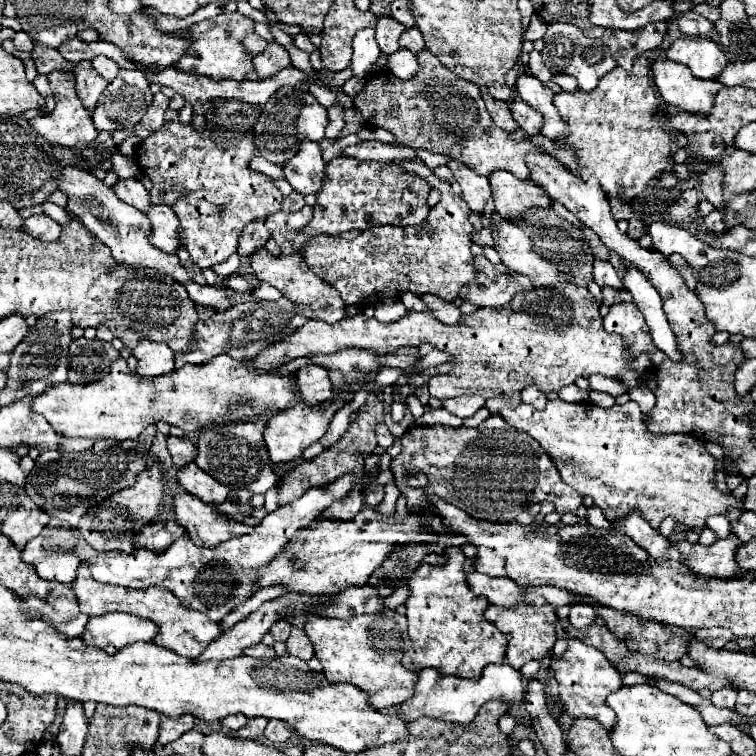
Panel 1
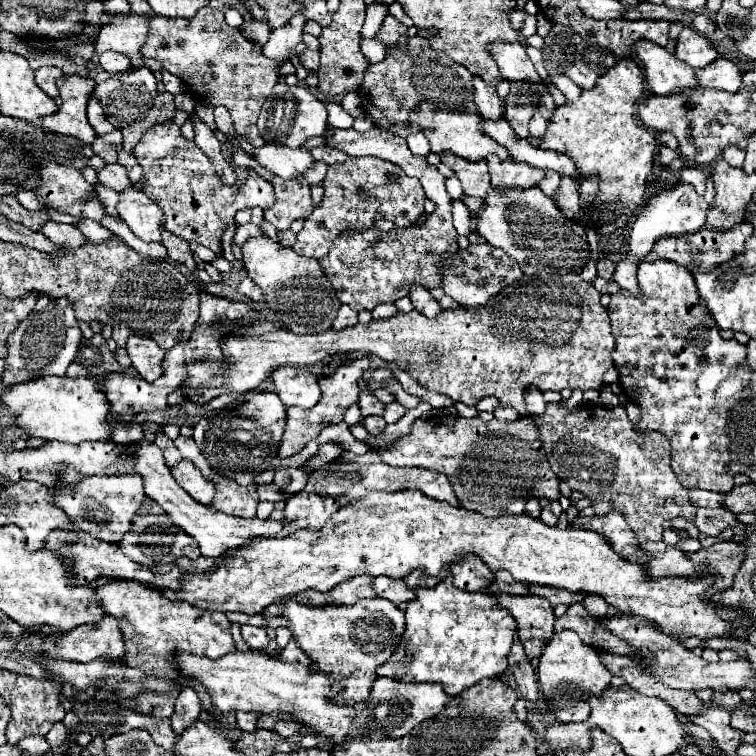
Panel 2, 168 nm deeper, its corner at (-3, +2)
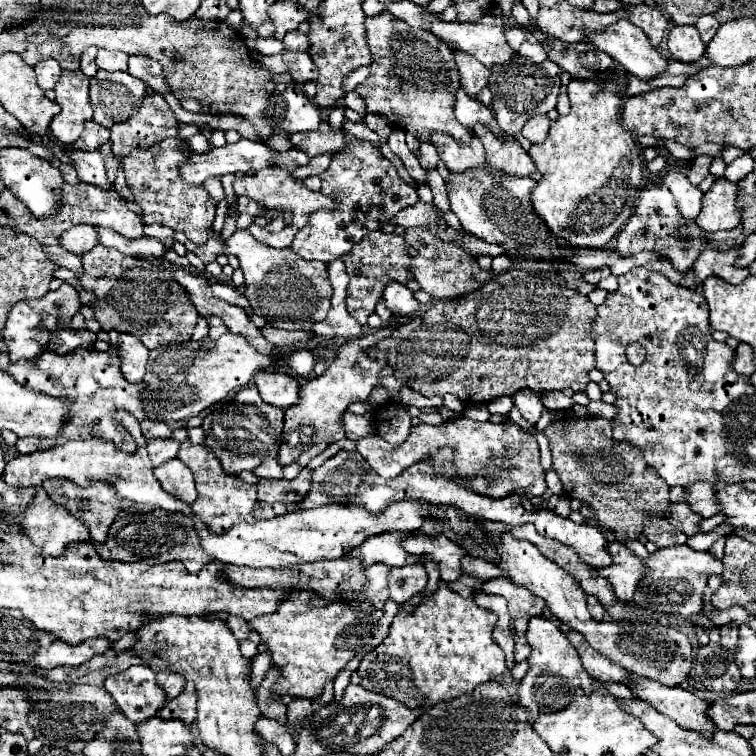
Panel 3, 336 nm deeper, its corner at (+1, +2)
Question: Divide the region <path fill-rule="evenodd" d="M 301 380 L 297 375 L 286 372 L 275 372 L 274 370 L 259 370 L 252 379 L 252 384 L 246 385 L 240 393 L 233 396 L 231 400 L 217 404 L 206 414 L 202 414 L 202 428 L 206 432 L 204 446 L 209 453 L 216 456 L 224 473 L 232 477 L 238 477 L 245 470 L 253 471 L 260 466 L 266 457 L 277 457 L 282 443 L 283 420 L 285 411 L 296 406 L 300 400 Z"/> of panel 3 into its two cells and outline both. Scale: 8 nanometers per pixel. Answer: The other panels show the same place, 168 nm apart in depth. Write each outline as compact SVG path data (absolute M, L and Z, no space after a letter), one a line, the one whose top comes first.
M259 370L253 376L252 384L260 391L262 400L277 406L277 409L286 411L300 400L301 380L292 373Z
M246 385L231 400L223 401L202 414L201 427L206 432L203 444L216 456L224 473L238 477L245 470L258 468L266 457L277 457L282 443L284 416L285 410L262 400L255 385Z

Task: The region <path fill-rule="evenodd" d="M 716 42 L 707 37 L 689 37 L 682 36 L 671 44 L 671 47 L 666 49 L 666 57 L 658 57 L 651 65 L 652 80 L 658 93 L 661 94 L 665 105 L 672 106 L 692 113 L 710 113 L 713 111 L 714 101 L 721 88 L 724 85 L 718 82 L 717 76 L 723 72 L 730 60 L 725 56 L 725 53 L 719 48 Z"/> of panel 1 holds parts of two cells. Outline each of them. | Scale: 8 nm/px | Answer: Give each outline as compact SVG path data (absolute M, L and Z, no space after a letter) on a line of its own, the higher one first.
M684 35L666 49L666 58L678 64L685 64L697 78L717 79L730 63L719 47L707 37Z
M658 57L651 65L652 80L665 105L692 113L710 113L724 85L717 79L693 76L685 64Z

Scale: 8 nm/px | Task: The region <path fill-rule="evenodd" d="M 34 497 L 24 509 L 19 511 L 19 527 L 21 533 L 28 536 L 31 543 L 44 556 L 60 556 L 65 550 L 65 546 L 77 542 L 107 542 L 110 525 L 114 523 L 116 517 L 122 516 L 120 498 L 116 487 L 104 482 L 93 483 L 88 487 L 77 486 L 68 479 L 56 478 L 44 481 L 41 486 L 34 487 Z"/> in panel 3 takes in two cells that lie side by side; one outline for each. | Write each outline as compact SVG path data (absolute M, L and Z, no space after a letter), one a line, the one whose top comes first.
M64 478L46 480L41 485L52 501L64 506L76 520L88 529L91 543L107 542L110 525L114 523L116 517L123 514L120 509L122 498L120 498L116 487L97 481L88 487L81 487Z
M41 486L34 487L34 497L24 509L19 511L19 527L21 533L28 536L31 543L44 556L60 556L65 550L65 546L89 541L89 531L85 528L64 506L56 504L45 493Z

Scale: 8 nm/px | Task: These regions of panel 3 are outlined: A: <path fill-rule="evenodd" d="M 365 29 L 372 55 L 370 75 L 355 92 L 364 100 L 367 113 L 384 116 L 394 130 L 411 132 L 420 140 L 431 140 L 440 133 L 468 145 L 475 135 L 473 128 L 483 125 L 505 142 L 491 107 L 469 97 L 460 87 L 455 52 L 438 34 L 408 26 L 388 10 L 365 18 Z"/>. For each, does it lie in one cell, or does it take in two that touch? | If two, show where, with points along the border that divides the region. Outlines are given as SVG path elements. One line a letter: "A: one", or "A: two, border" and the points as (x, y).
A: two, border (460, 87), (455, 92), (454, 115), (462, 125), (472, 131)

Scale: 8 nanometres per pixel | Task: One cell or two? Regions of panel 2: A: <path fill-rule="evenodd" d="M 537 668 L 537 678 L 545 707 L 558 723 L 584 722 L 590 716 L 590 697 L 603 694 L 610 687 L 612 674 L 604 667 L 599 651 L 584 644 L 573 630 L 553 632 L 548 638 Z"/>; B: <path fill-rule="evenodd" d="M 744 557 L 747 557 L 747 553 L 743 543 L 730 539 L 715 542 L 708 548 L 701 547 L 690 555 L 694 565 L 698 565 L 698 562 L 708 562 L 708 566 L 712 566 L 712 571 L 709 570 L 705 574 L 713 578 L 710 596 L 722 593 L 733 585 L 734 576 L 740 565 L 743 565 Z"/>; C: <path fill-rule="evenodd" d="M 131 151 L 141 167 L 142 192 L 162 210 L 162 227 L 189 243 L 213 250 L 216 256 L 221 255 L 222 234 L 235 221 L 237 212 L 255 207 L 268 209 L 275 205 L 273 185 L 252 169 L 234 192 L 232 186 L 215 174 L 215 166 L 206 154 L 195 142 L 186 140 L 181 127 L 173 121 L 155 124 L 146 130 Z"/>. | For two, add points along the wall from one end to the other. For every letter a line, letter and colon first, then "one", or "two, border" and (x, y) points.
A: one
B: one
C: one

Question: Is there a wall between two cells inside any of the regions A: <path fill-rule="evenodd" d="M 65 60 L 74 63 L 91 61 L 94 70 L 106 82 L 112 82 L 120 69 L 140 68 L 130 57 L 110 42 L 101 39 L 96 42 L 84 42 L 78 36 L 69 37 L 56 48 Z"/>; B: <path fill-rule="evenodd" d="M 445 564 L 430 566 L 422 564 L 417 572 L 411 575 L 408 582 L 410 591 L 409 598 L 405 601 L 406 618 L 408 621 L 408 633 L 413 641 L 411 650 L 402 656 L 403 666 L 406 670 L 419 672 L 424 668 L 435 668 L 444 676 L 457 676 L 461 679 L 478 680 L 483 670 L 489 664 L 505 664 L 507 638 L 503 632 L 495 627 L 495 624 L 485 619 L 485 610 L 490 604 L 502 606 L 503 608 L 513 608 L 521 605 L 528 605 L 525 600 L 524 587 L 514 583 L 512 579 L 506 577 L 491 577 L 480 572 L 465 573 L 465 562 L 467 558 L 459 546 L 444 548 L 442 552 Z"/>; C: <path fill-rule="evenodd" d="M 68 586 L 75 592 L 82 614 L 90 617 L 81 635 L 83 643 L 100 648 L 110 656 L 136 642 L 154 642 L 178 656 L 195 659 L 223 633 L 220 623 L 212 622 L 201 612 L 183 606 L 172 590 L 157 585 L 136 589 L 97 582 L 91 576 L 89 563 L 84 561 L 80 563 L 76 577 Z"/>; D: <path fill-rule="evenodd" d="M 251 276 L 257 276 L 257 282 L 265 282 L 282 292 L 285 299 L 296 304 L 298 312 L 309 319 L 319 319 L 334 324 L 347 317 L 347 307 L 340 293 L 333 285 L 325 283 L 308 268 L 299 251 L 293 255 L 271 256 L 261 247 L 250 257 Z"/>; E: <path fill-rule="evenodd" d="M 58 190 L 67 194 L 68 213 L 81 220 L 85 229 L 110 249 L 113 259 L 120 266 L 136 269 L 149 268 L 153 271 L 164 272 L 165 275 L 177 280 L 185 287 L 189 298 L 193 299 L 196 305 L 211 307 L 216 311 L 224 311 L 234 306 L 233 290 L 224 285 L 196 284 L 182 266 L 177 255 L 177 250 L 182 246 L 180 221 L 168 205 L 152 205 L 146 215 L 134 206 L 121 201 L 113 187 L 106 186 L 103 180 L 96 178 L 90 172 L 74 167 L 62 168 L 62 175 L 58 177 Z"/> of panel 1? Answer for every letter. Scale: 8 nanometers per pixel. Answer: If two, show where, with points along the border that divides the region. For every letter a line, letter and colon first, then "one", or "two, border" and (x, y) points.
A: two, border (90, 60), (96, 55), (104, 54), (119, 69)
B: two, border (467, 574), (465, 576), (466, 582), (471, 589), (476, 594), (482, 595), (490, 603)
C: two, border (90, 617), (103, 615), (111, 611), (125, 611), (148, 618), (159, 630), (154, 641)
D: one
E: two, border (145, 215), (149, 220), (150, 241), (163, 251), (176, 253)

